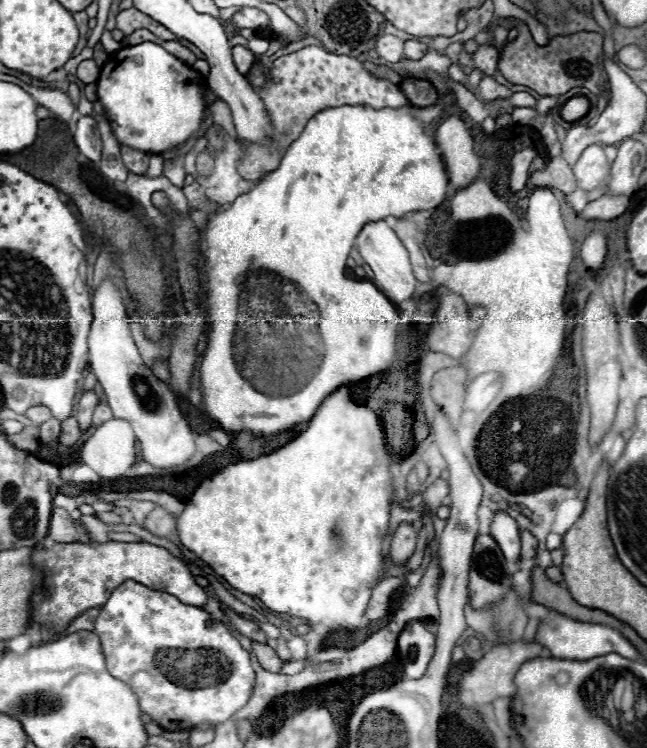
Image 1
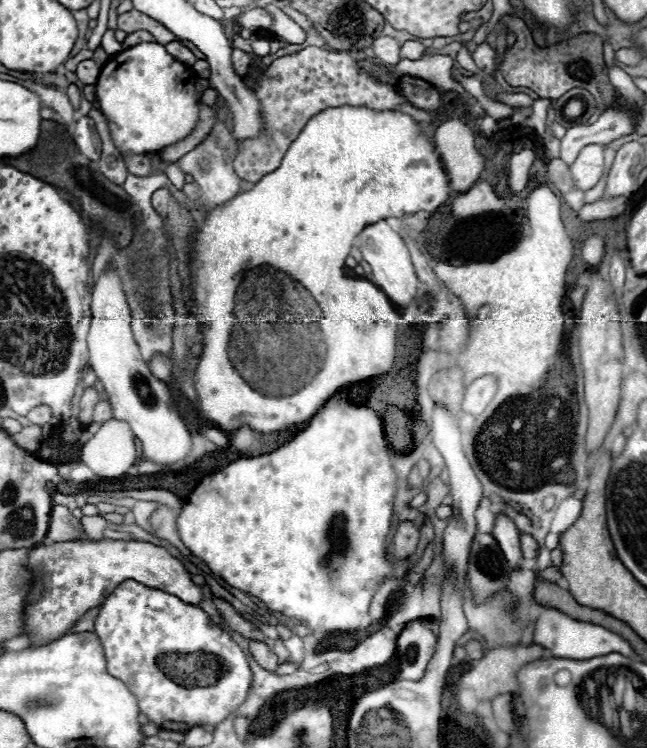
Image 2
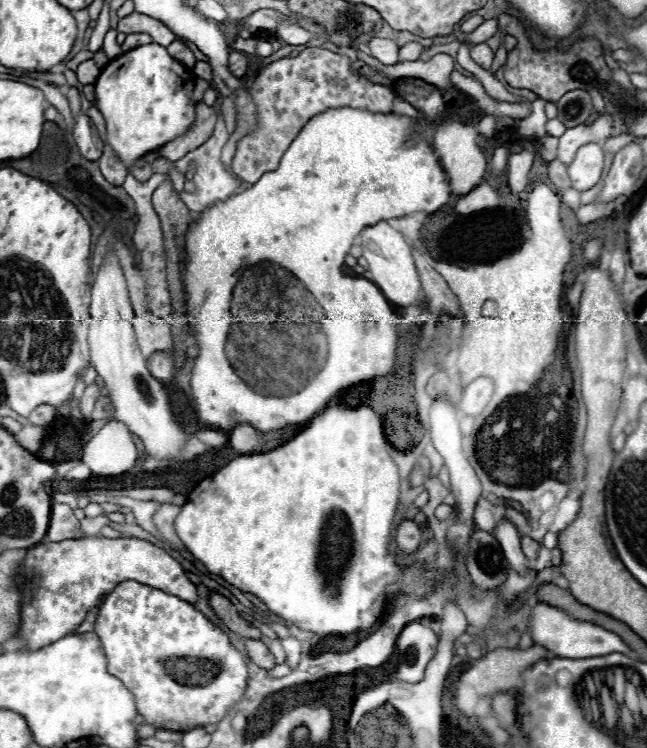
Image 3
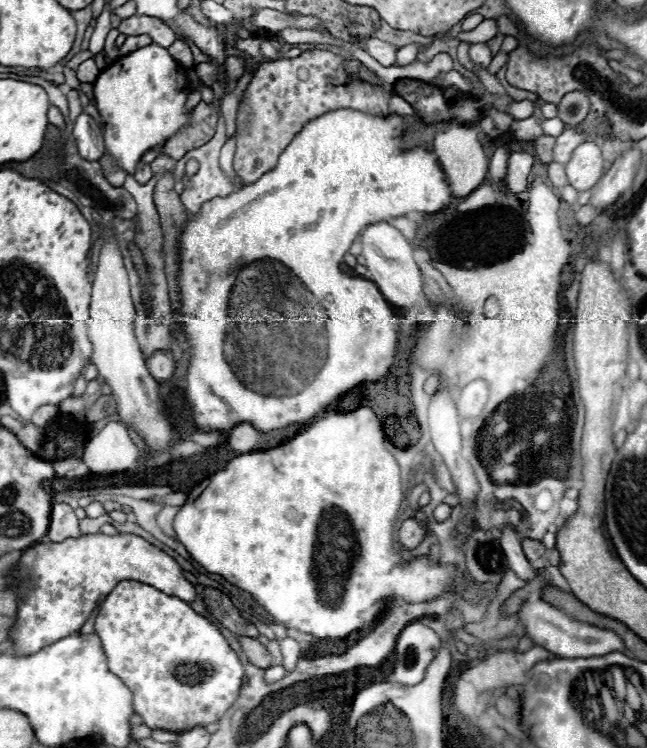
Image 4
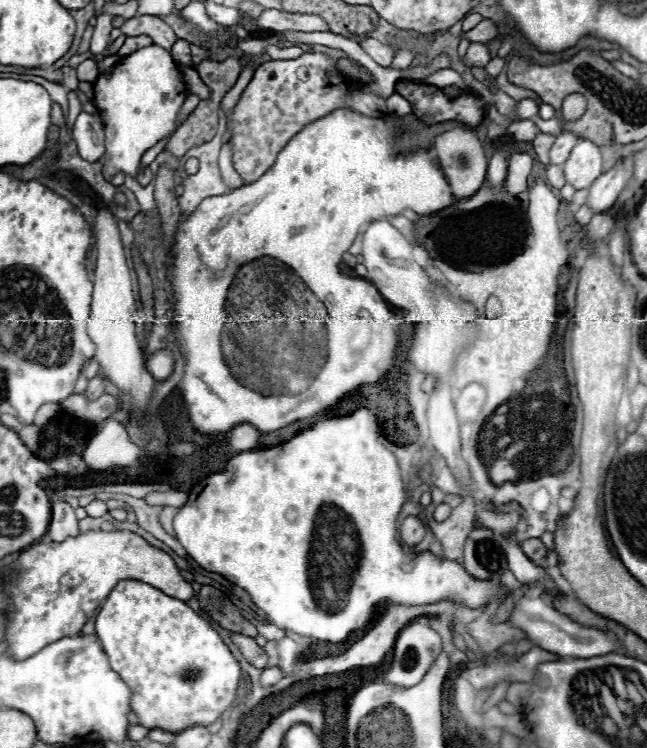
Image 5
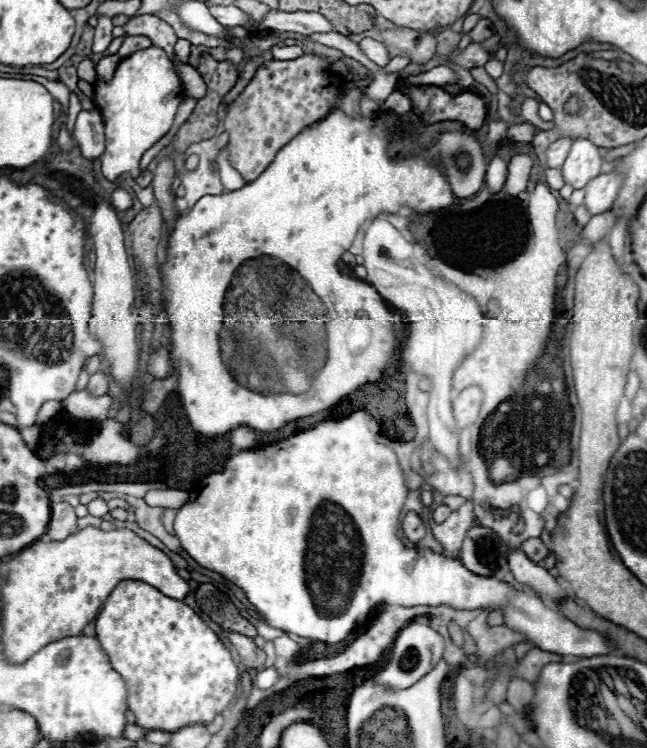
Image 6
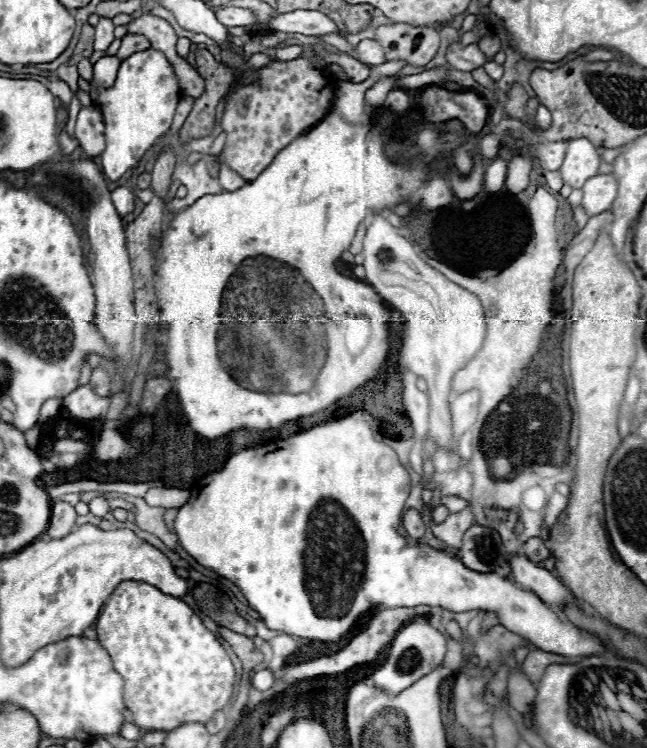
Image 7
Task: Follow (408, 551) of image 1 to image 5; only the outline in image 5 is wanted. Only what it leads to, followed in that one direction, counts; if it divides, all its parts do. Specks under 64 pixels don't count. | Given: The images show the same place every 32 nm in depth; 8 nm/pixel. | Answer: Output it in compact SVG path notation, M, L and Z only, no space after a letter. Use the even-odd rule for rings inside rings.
M406 516L406 520L402 522L400 526L400 532L402 532L402 542L408 544L408 546L416 546L424 534L426 534L426 528L424 524L420 522L418 516Z

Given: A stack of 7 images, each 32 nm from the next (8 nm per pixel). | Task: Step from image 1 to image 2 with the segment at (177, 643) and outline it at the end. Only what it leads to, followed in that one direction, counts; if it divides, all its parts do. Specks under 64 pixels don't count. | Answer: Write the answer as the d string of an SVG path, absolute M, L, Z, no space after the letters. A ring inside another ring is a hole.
M126 580L100 606L94 632L100 636L104 646L108 672L130 688L138 700L140 714L144 714L148 722L162 730L186 732L196 724L218 724L246 700L252 682L246 654L228 636L228 632L212 624L206 612L182 602L172 594L148 588L134 580Z

